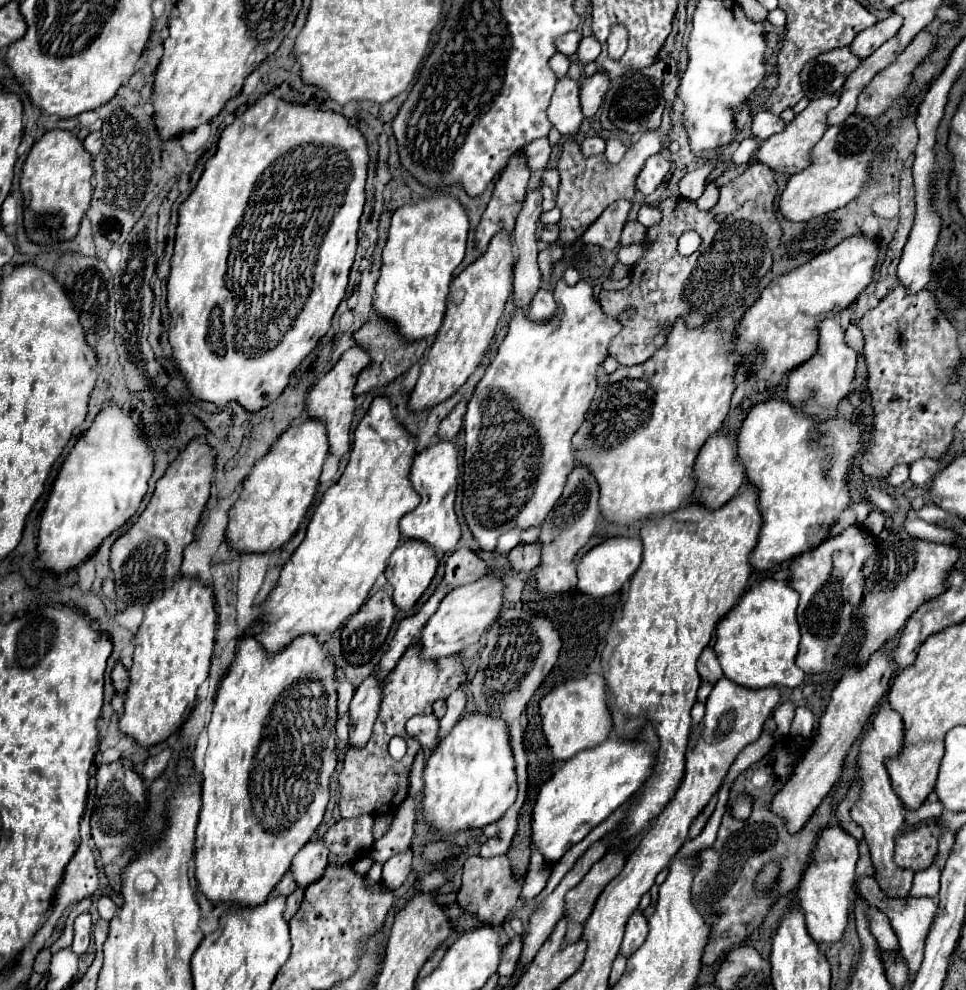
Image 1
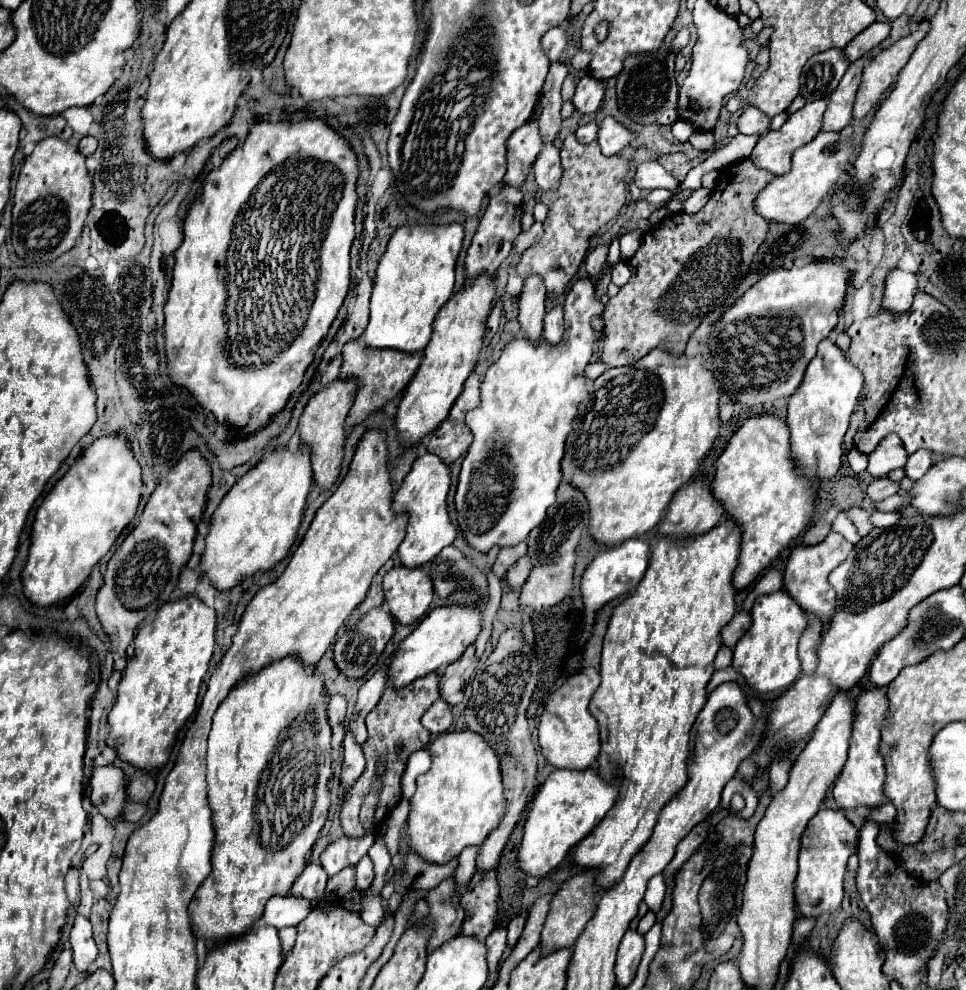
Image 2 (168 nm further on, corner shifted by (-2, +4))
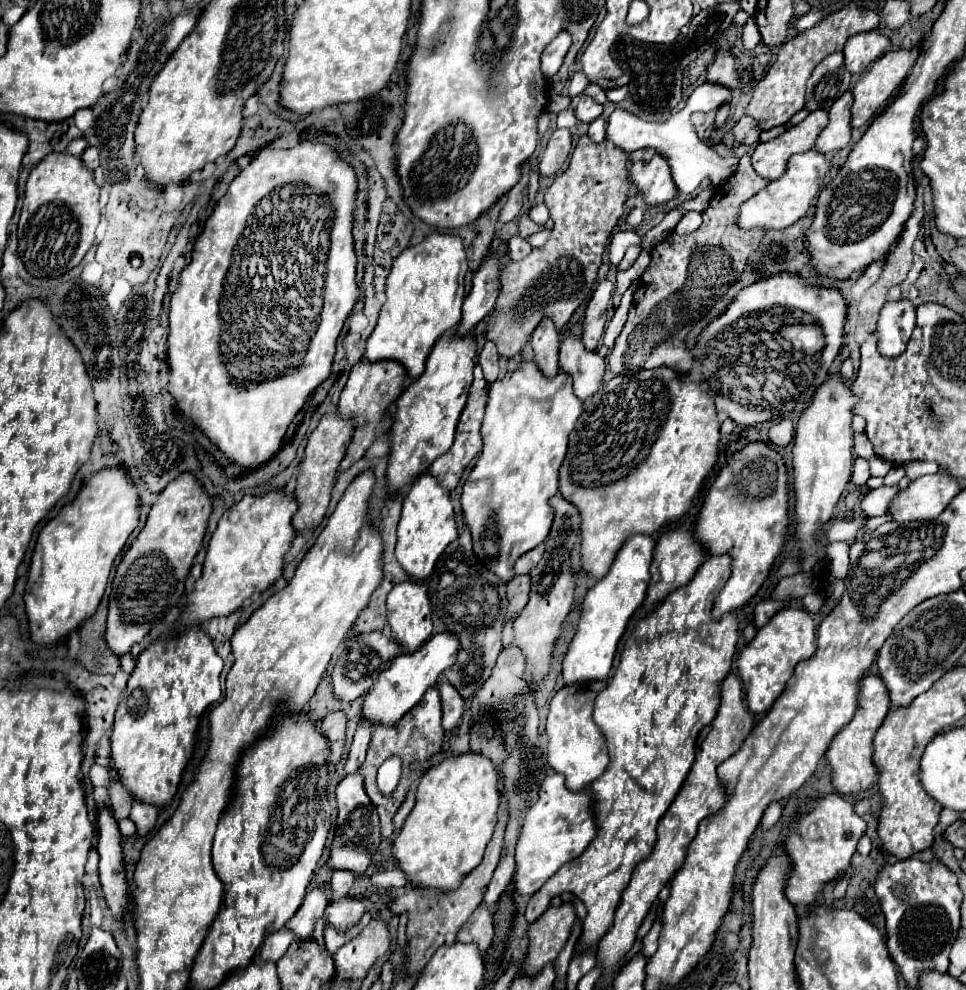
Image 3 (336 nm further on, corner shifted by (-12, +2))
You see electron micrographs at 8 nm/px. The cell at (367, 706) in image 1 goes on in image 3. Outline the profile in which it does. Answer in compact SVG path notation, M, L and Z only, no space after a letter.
M359 771L345 777L337 785L337 809L339 809L337 831L335 831L335 839L331 843L331 855L327 859L327 867L331 871L345 869L345 871L363 875L367 871L367 867L371 865L373 855L377 853L383 837L381 837L381 829L379 829L379 815L363 789L363 775Z

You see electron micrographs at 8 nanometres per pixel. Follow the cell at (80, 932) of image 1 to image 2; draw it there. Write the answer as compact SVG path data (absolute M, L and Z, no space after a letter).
M77 915L71 935L69 935L69 943L73 949L73 965L79 971L87 971L95 957L97 957L97 947L93 941L93 933L91 933L91 923L87 917Z

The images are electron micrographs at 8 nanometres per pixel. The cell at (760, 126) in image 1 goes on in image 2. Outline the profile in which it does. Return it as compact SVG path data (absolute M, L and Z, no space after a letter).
M747 107L739 117L737 125L743 135L763 135L769 131L771 119L765 113L761 113L757 107Z

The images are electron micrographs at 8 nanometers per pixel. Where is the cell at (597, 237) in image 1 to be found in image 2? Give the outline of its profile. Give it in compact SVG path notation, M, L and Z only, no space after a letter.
M603 243L603 245L597 245L585 259L585 267L587 267L587 273L589 277L597 277L603 269L603 265L607 263L607 251L609 251L609 245Z

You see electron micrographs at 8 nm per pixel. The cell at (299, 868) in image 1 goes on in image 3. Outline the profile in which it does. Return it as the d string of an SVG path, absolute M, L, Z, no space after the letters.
M315 887L311 893L305 895L303 905L299 911L293 915L293 919L287 921L287 929L297 937L297 939L307 939L313 935L315 923L323 917L323 911L327 907L327 895L329 891L325 887Z

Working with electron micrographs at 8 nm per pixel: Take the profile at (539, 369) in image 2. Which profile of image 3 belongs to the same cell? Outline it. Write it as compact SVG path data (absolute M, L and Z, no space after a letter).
M529 361L503 379L491 383L481 427L483 451L463 485L461 505L473 535L475 557L501 581L515 577L515 561L543 543L551 531L553 509L549 499L559 487L559 465L567 453L567 437L583 413L571 379L563 371L547 379Z

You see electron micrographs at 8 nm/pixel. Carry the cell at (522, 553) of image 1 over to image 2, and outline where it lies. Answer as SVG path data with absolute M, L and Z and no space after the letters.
M525 555L525 557L521 557L517 563L513 563L511 567L509 567L509 571L507 571L507 575L505 575L505 581L509 583L509 587L513 589L513 591L519 591L521 589L521 585L525 583L525 579L529 577L529 573L531 573L531 561L529 561L529 557Z

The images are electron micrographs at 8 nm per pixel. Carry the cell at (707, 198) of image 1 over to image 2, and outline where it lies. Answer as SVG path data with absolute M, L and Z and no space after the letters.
M703 187L701 189L697 189L697 191L693 191L691 195L689 195L689 199L685 201L685 207L683 207L683 211L685 213L697 213L707 201L709 201L709 189L705 191Z

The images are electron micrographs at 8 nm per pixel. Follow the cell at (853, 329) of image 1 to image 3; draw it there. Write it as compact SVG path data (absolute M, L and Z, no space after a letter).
M858 457L855 460L855 465L853 465L853 473L851 475L851 481L856 486L864 486L867 480L870 478L870 469L868 462L865 459Z

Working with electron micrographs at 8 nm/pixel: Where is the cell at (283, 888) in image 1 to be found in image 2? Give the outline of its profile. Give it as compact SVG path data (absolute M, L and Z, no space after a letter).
M293 893L287 895L273 895L267 901L265 913L261 923L265 925L275 925L277 929L289 927L289 925L297 925L303 917L307 917L307 913L311 911L311 901L297 897Z

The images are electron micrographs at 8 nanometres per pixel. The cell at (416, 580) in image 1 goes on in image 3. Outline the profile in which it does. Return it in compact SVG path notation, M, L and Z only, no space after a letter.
M403 581L387 597L387 623L391 639L407 653L417 651L433 631L427 587L417 581Z

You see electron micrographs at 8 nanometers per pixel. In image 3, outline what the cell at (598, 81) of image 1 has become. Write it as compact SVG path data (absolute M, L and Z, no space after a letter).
M581 95L581 97L579 97L579 103L577 103L577 107L575 107L575 115L577 115L579 121L591 123L591 121L595 121L601 113L603 113L603 105L597 105L597 103L595 103L591 97L587 97L587 95Z

